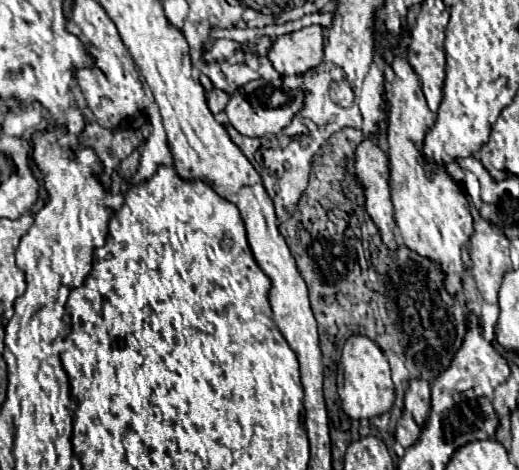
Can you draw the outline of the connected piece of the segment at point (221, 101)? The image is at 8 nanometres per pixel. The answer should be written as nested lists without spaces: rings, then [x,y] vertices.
[[[211,89],[207,93],[207,105],[211,113],[219,113],[227,107],[227,101],[229,101],[229,95],[225,91],[217,91],[217,89]]]

